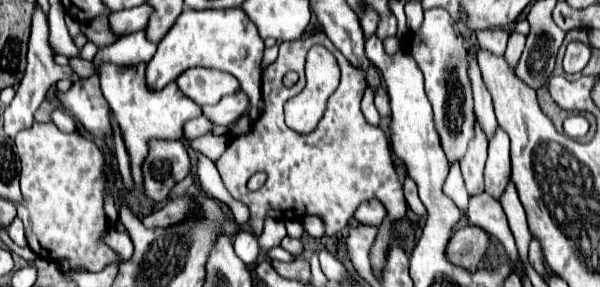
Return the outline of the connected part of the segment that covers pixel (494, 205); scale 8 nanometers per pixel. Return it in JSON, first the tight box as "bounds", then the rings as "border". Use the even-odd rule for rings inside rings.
{"bounds":[465,192,519,266],"border":[[[487,192],[477,194],[477,196],[471,196],[471,198],[469,198],[469,208],[465,210],[465,216],[469,218],[469,222],[471,222],[473,226],[479,226],[479,228],[483,228],[485,232],[493,234],[495,238],[499,238],[501,244],[505,246],[505,250],[509,252],[513,264],[515,264],[515,266],[519,264],[515,240],[513,240],[513,234],[511,234],[511,230],[509,230],[505,212],[503,212],[501,204],[499,204],[493,196],[489,196]]]}

